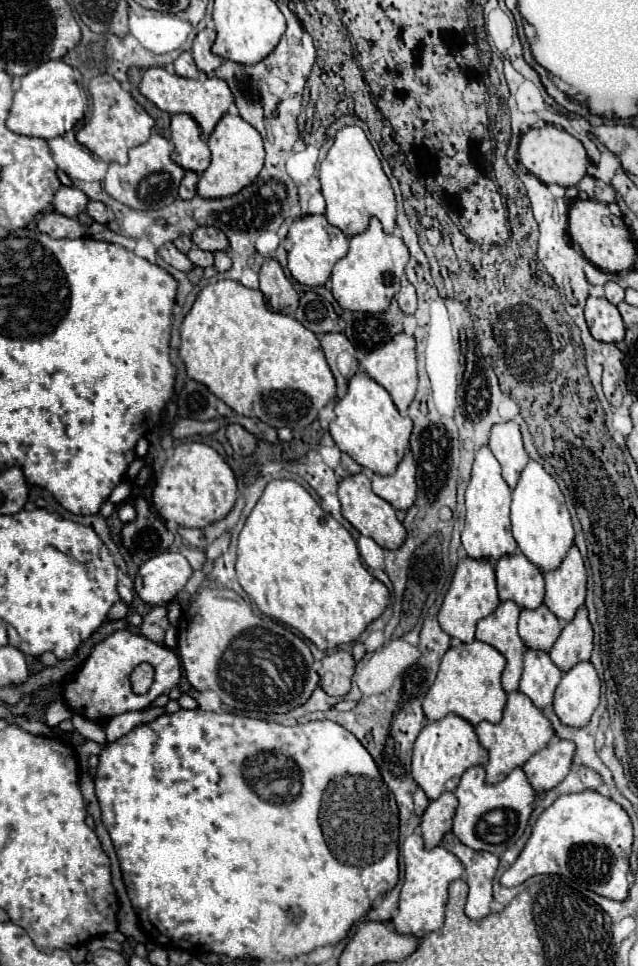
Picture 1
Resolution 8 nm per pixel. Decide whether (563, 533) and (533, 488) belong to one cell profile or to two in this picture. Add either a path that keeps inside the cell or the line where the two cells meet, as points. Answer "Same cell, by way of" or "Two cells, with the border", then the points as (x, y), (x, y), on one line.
Same cell, by way of (550, 509)

